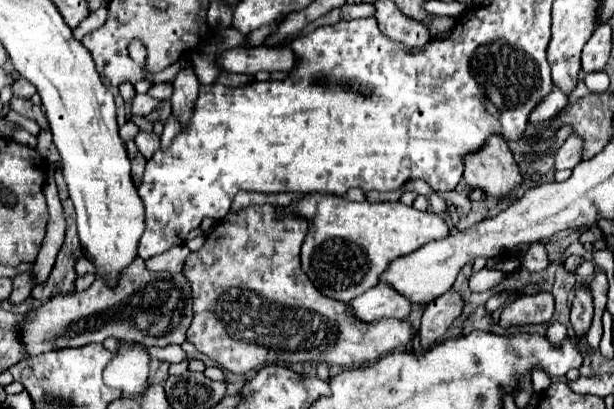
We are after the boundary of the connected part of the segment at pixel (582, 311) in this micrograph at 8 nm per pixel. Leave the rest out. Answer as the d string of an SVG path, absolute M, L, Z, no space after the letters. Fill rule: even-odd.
M584 285L582 289L576 291L576 297L574 297L574 303L570 309L570 323L572 323L578 339L582 339L588 333L588 329L592 325L592 317L594 317L594 307L592 307L590 291Z

